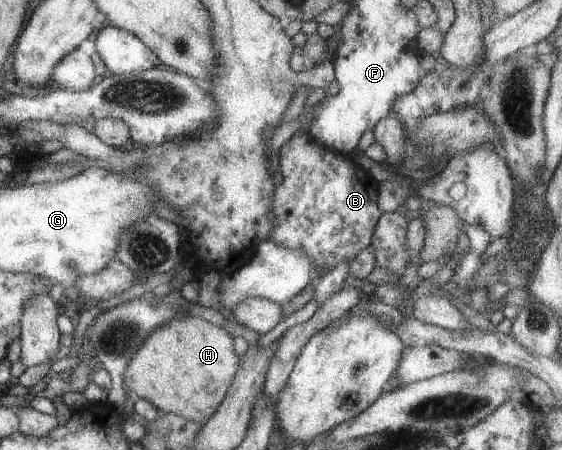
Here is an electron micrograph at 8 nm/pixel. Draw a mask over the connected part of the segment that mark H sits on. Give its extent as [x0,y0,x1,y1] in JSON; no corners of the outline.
[124,315,240,424]

